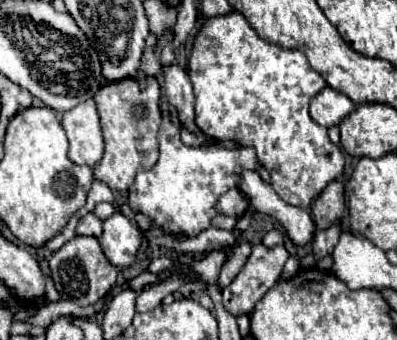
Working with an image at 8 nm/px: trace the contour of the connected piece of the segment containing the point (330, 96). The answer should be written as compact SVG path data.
M329 86L321 90L311 102L311 118L325 128L337 126L353 110L355 110L355 104L343 92L337 92Z

